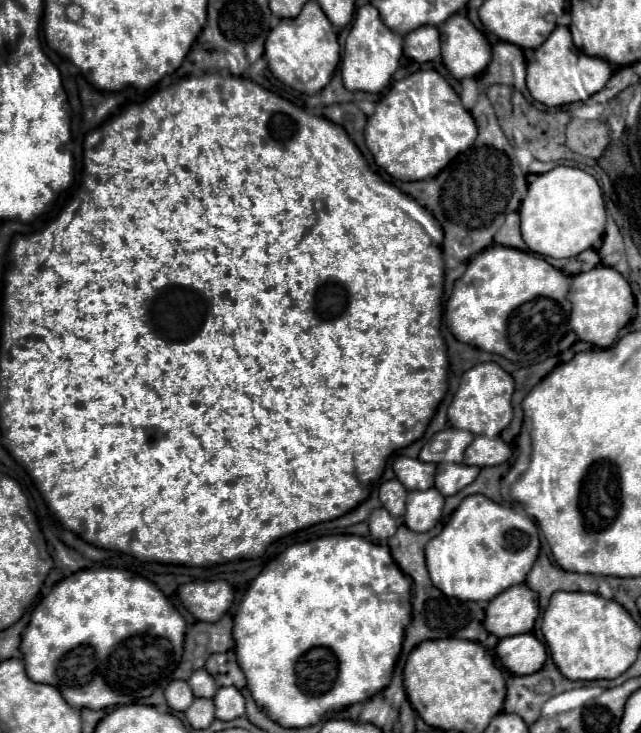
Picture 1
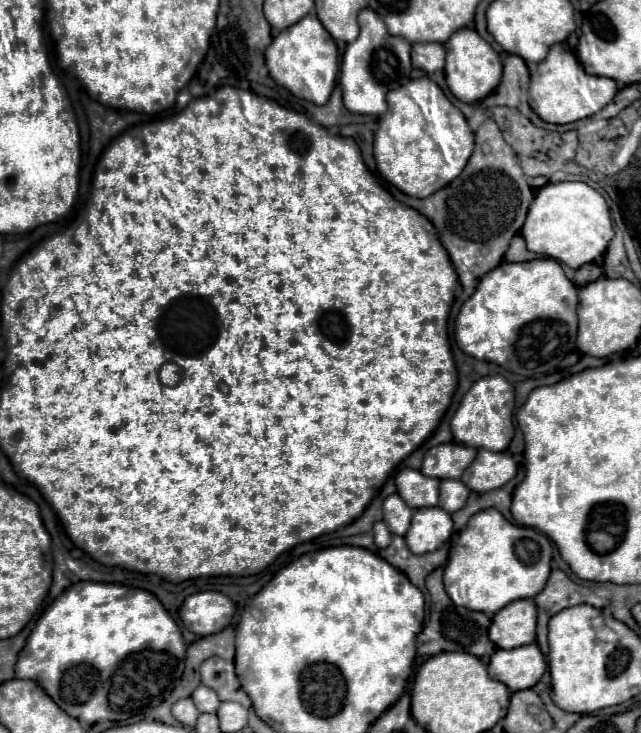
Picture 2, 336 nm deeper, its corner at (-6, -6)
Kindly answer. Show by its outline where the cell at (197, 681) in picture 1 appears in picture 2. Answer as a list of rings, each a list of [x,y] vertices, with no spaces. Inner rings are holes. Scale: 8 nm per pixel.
[[[199,684],[195,688],[195,692],[191,694],[191,698],[193,698],[193,702],[195,702],[195,706],[197,706],[199,712],[217,712],[217,708],[221,704],[221,700],[217,698],[217,694],[211,688],[203,686],[203,684]]]

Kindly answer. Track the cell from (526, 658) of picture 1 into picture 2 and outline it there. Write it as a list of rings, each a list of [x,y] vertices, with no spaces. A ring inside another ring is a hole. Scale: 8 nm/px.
[[[537,644],[515,650],[495,650],[489,662],[489,676],[509,686],[511,692],[533,688],[545,674],[545,658]]]

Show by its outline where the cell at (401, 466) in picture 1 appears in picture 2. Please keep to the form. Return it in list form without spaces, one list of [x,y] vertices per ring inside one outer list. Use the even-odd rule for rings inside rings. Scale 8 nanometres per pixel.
[[[403,468],[397,474],[395,484],[397,484],[397,494],[411,510],[435,506],[439,500],[439,480],[427,478],[419,470]]]

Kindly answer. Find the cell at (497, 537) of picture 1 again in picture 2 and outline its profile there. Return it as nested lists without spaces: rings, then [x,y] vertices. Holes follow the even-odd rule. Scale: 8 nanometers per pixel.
[[[495,508],[481,510],[475,516],[471,516],[467,526],[459,532],[457,544],[451,548],[451,554],[449,554],[449,560],[445,566],[445,574],[443,574],[445,590],[447,590],[449,598],[453,600],[453,604],[457,604],[457,606],[463,606],[467,610],[485,612],[485,614],[495,614],[513,600],[535,598],[545,588],[549,572],[551,572],[551,554],[553,554],[551,542],[543,532],[539,532],[535,528],[513,526]]]

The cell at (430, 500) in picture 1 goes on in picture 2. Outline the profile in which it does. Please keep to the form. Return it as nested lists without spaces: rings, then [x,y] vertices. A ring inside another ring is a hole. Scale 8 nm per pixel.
[[[419,508],[413,512],[405,542],[413,554],[427,554],[441,548],[453,534],[451,516],[441,508]]]

